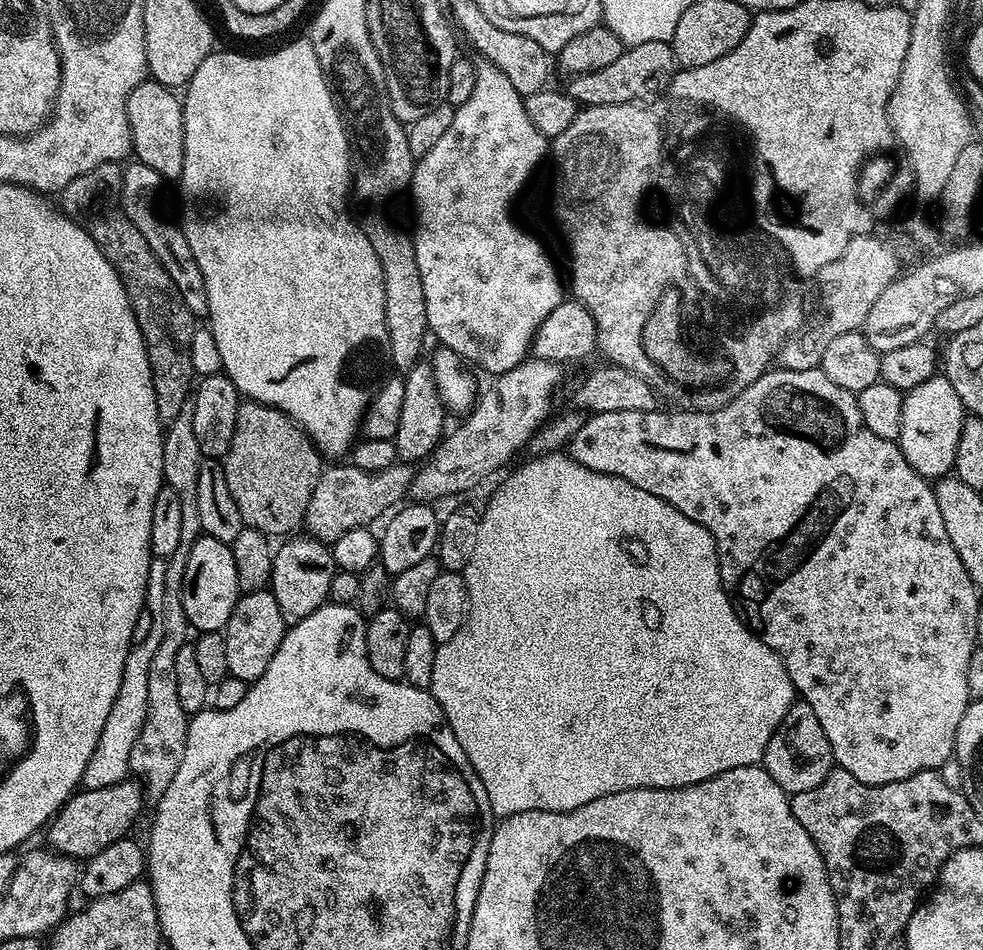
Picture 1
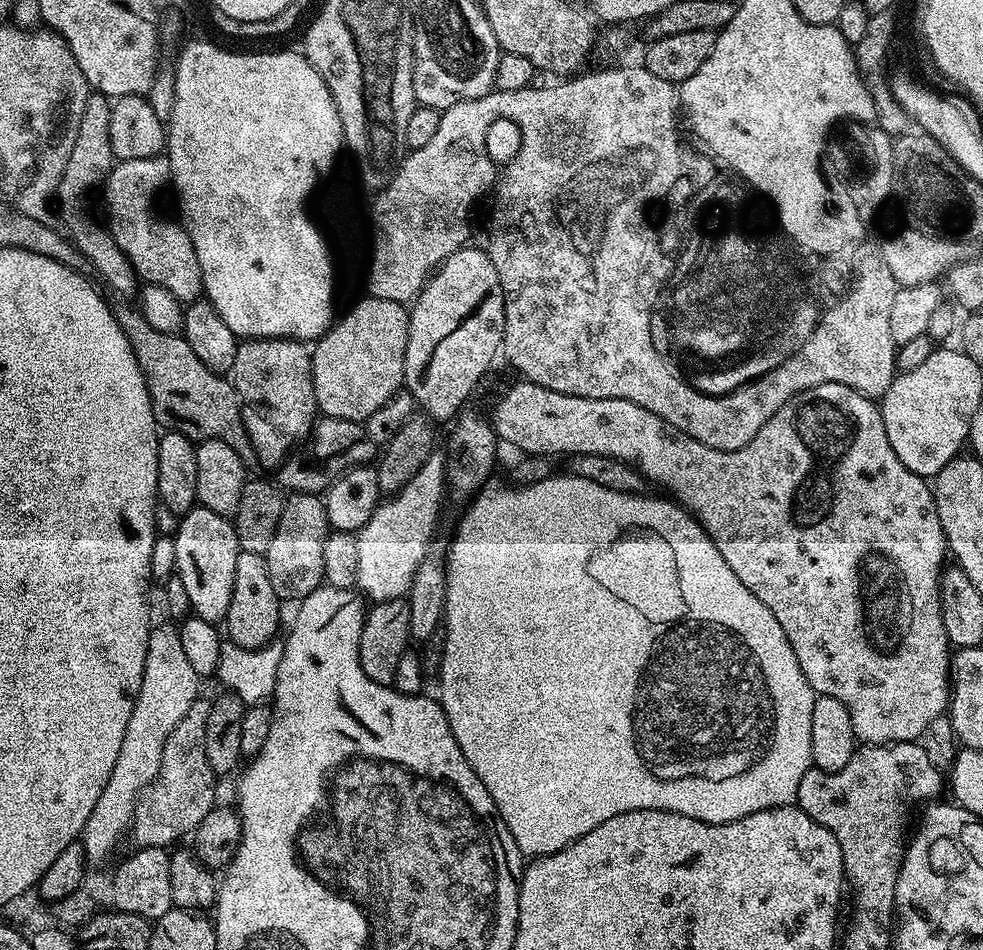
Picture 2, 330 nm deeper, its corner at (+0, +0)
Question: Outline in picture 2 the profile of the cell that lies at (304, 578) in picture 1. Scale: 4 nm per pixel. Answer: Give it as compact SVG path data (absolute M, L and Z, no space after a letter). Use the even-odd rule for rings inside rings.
M298 492L285 499L282 518L274 534L274 542L270 542L270 550L266 554L270 570L270 586L274 586L274 594L280 601L302 601L314 589L324 584L322 542L327 538L329 531L330 525L326 518L324 502L319 495Z

